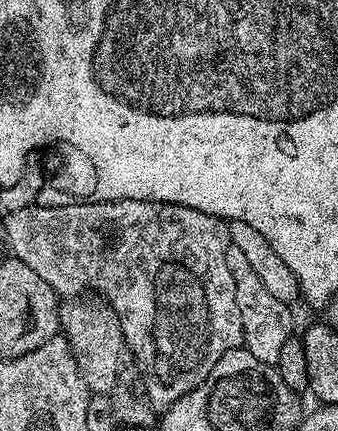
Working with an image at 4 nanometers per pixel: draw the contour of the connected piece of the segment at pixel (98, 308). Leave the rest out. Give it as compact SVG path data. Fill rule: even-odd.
M85 296L80 300L65 300L60 303L60 307L60 333L69 341L83 380L93 394L109 395L115 388L115 380L119 376L121 355L127 350L127 340L121 331L119 316L108 302L93 296Z

